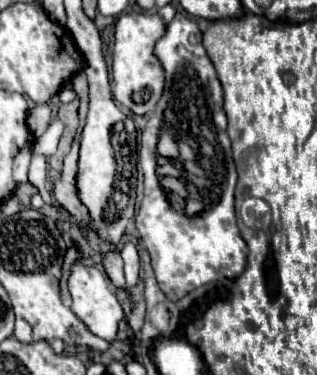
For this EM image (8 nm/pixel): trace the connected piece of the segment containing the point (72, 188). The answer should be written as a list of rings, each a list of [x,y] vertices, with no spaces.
[[[78,141],[72,145],[72,151],[64,159],[64,169],[58,177],[58,181],[52,183],[52,195],[56,201],[72,213],[72,217],[78,221],[81,227],[88,221],[88,209],[78,199],[76,189],[76,175],[78,175]]]

